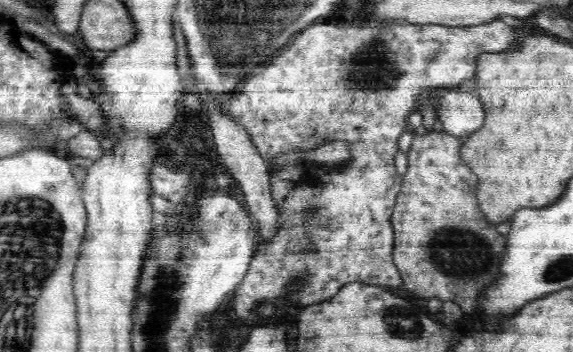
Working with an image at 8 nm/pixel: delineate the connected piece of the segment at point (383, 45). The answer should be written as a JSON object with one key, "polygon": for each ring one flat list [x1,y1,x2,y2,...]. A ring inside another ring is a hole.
{"polygon":[[501,20,475,27,433,24,335,27,321,23,303,29,275,59,262,65,261,71,251,74,245,83,241,83,229,101,228,114,249,132,263,159,281,157,297,150,315,151,334,142,347,142,351,149,349,157,340,162,316,162,301,156,268,172,270,192,280,217,279,227,276,236,270,240,257,237,249,269,234,291,235,315,253,328,263,325,263,317,255,312,257,307,275,297,281,297,281,303,306,308,333,297,341,287,353,283,401,287,403,280,392,258,394,231,390,217,402,186,402,175,395,168,394,157,399,151,398,139,402,133,412,130,408,117,417,110,418,102,427,93,431,99,436,99,447,89,459,89,459,83,472,81,477,71,476,57,481,53,516,48,518,45,513,47,513,43,523,41,523,35,531,33,513,29],[305,209,312,209,312,214,305,216],[296,280,303,280,303,287,300,292,288,295,285,289]]}

